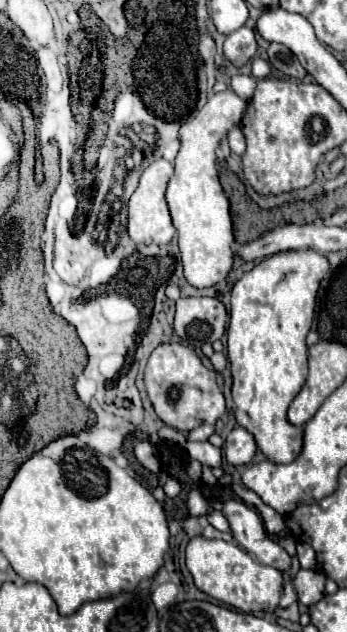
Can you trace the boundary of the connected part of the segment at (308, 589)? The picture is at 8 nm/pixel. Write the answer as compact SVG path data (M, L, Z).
M301 569L293 579L299 601L307 607L315 605L325 595L325 579L321 569Z

